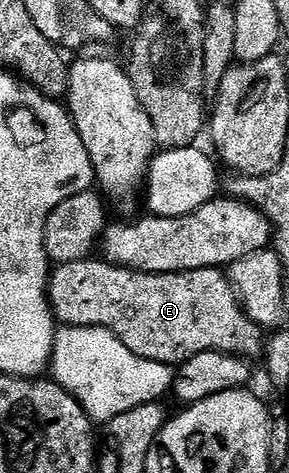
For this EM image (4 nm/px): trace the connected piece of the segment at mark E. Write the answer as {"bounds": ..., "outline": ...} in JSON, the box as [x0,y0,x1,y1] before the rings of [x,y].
{"bounds":[49,258,267,366],"outline":[[[104,258],[93,259],[58,264],[52,269],[49,277],[49,305],[53,307],[54,317],[62,325],[106,328],[113,331],[123,345],[139,358],[170,366],[180,366],[200,352],[224,352],[242,358],[262,355],[267,343],[263,329],[245,313],[233,283],[221,268],[181,273],[143,273],[112,264]]]}

